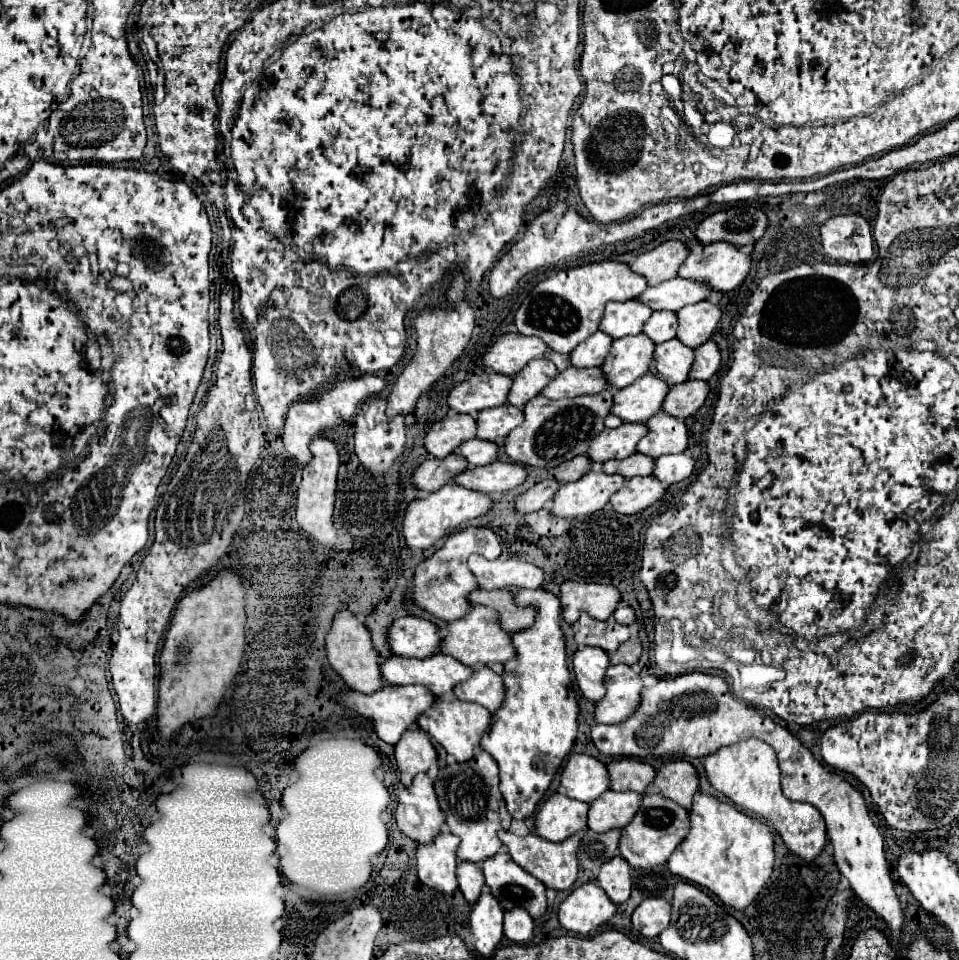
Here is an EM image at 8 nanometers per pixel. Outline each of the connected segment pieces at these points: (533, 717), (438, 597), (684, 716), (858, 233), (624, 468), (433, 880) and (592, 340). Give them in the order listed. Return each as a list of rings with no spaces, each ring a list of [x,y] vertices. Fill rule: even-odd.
[[[542,588],[532,590],[532,598],[538,600],[536,620],[532,626],[510,634],[516,654],[504,662],[506,696],[500,708],[492,712],[490,728],[480,740],[480,746],[500,766],[500,792],[516,820],[534,812],[578,732],[578,704],[576,698],[568,698],[570,670],[564,634],[558,626],[560,600]]]
[[[466,526],[466,528],[458,530],[458,532],[452,532],[446,538],[446,542],[444,542],[442,548],[438,548],[430,558],[426,558],[424,562],[420,562],[416,566],[416,570],[414,570],[414,588],[412,588],[412,600],[414,600],[414,604],[418,608],[426,610],[428,614],[432,614],[432,616],[436,616],[440,620],[446,620],[446,622],[452,622],[452,620],[460,618],[460,614],[464,614],[464,610],[468,610],[468,606],[472,606],[472,604],[466,602],[466,594],[478,588],[476,586],[476,578],[472,578],[472,572],[468,570],[468,564],[466,564],[466,560],[468,560],[470,554],[480,554],[486,560],[498,558],[500,556],[500,540],[498,540],[498,536],[490,528],[484,528],[484,526]]]
[[[692,672],[658,680],[654,686],[642,688],[640,706],[626,720],[592,728],[594,746],[606,756],[628,758],[704,758],[720,746],[730,746],[746,738],[760,738],[770,744],[778,756],[782,772],[782,792],[790,800],[802,800],[816,806],[828,830],[828,840],[834,846],[834,860],[844,878],[848,878],[856,896],[886,922],[892,936],[898,940],[904,928],[904,912],[890,878],[890,866],[884,856],[884,842],[870,820],[864,796],[844,778],[822,766],[808,748],[800,744],[786,728],[770,716],[756,710],[752,704],[738,700],[722,676]]]
[[[844,214],[828,218],[820,226],[826,256],[838,262],[868,262],[874,256],[870,224],[860,214]]]
[[[632,454],[624,460],[608,460],[604,462],[604,472],[606,474],[620,474],[624,478],[634,478],[634,476],[648,476],[652,474],[654,460],[642,454]]]
[[[442,830],[430,844],[418,844],[416,848],[416,870],[422,884],[432,890],[452,894],[458,888],[456,880],[456,846],[460,840]]]
[[[592,334],[586,338],[586,342],[580,342],[572,352],[570,352],[570,364],[574,368],[592,368],[600,366],[608,354],[608,346],[612,344],[612,338],[608,334]]]

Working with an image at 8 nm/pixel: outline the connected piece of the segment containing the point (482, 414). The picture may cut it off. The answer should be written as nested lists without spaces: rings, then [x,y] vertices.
[[[512,404],[500,406],[500,408],[486,408],[480,410],[476,416],[478,432],[476,436],[482,440],[502,440],[512,432],[516,426],[524,422],[524,412]]]

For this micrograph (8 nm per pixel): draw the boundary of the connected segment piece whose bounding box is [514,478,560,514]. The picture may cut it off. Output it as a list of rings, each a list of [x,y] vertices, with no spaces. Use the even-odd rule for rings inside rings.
[[[548,478],[548,480],[542,480],[538,482],[536,486],[532,486],[530,490],[526,490],[524,494],[520,494],[514,502],[514,508],[518,514],[530,514],[530,512],[538,512],[540,508],[546,508],[552,500],[552,494],[554,490],[558,488],[560,484],[554,480],[554,478]]]

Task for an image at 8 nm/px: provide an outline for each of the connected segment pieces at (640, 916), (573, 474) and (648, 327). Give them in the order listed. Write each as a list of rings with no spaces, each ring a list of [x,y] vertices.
[[[646,898],[632,912],[632,926],[646,938],[658,936],[670,922],[670,904],[664,898]]]
[[[576,456],[568,462],[564,462],[562,466],[556,466],[550,470],[550,474],[560,482],[560,484],[566,484],[566,482],[576,482],[578,478],[582,478],[582,474],[586,474],[590,470],[592,462],[588,462],[588,456]]]
[[[652,312],[648,322],[644,324],[642,332],[654,342],[662,344],[676,336],[676,314],[674,312]]]

